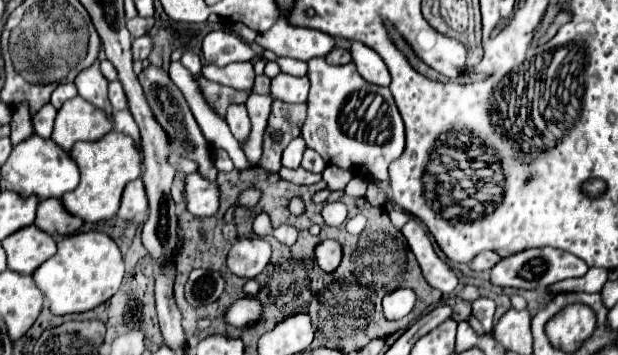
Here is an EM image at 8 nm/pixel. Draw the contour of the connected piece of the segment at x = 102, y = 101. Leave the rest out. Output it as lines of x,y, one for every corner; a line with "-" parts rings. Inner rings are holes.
95,60
89,68
81,70
79,76
75,78
75,86
79,90
79,96
85,98
87,102
103,108
109,116
113,116
111,104
107,100
107,78
99,70
99,60

